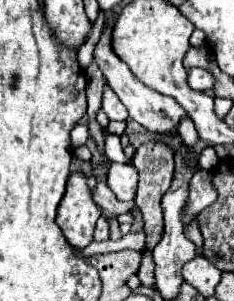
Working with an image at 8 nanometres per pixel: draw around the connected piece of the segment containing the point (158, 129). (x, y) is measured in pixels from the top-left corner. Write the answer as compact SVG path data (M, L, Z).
M108 23L104 29L102 29L102 37L94 49L94 61L98 63L100 71L104 73L108 85L112 87L112 91L118 95L118 99L126 105L128 109L128 115L138 121L144 129L148 131L154 131L154 133L170 133L170 131L176 131L178 127L178 121L186 115L186 111L174 101L170 99L168 95L162 95L150 87L146 87L144 83L140 83L134 73L130 71L130 67L126 67L126 63L122 63L122 59L118 59L114 55L114 49L112 49L112 23Z

